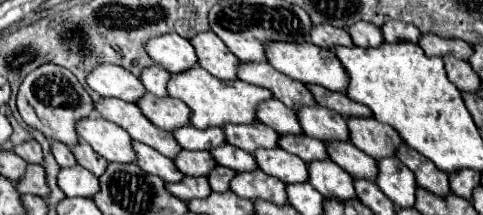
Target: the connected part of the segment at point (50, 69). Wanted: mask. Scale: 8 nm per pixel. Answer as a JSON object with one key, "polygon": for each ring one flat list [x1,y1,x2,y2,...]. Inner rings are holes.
{"polygon":[[44,64,34,72,30,72,20,84,16,98,18,98,18,112,28,126,40,130,50,140,64,142,66,146,78,144,76,122,92,116,94,112,94,102,88,90,76,80,76,76,68,68,56,64]]}

